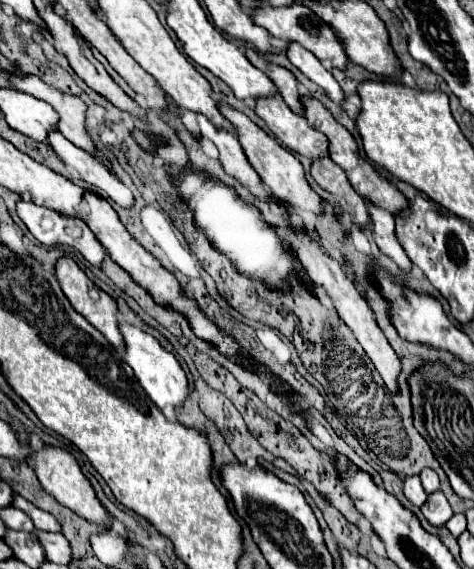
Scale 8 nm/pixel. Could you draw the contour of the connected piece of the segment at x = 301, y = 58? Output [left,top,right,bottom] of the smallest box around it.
[286,43,344,105]

